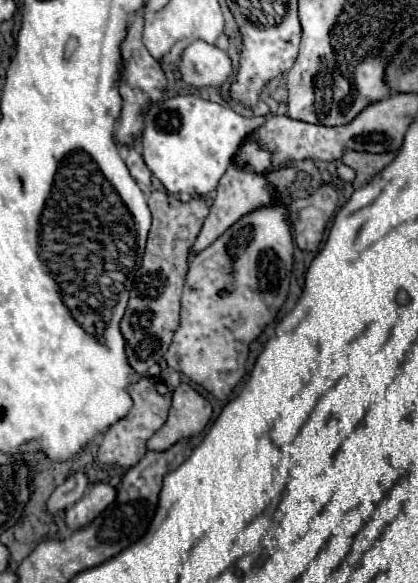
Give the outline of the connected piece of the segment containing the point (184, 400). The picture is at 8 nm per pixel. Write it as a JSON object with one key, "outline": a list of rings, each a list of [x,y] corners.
{"outline":[[[179,384],[173,392],[173,404],[167,422],[147,442],[149,450],[167,450],[181,438],[199,434],[211,418],[211,404],[189,384]]]}

